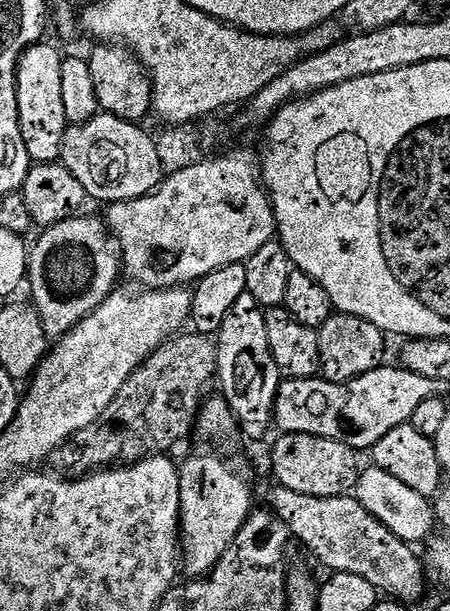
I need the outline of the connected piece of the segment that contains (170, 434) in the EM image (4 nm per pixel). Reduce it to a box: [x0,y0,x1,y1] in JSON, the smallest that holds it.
[52,333,216,479]

